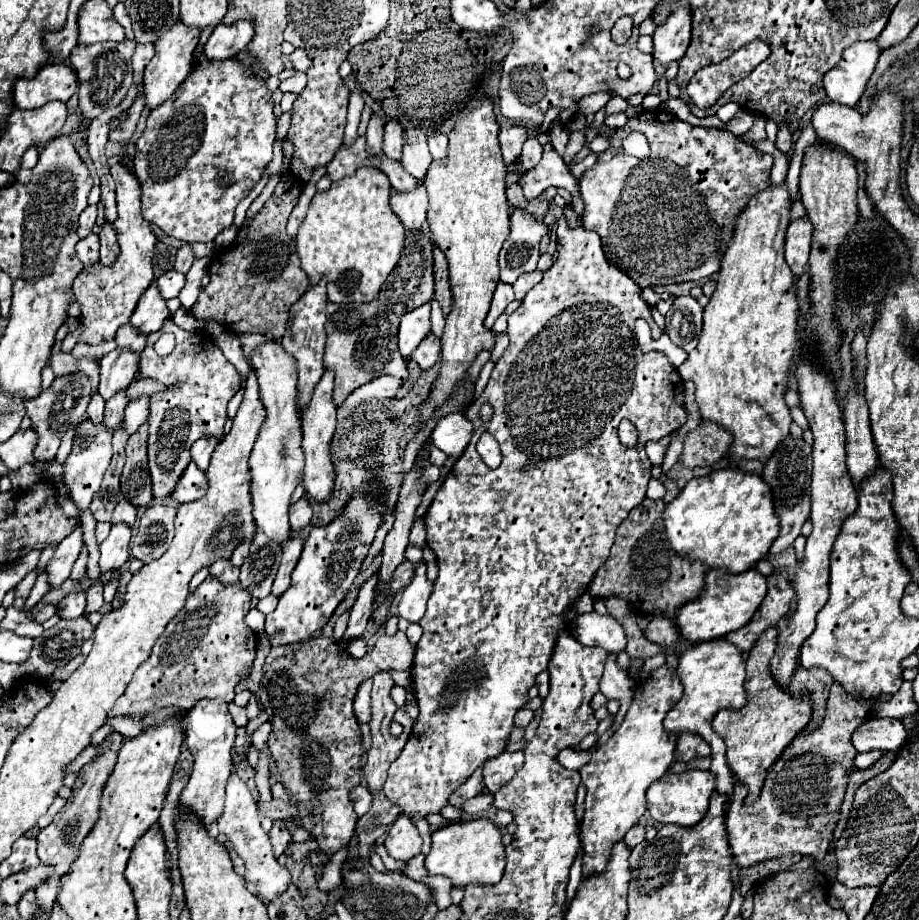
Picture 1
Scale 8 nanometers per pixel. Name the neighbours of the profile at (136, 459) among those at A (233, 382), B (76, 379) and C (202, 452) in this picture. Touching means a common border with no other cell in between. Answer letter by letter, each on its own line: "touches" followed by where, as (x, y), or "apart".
A: touches (148, 460)
B: apart
C: apart

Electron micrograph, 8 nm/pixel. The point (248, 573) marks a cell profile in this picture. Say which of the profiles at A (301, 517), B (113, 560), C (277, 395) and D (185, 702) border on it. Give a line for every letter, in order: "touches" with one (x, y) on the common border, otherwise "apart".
A: apart
B: apart
C: touches (268, 536)
D: touches (245, 589)

